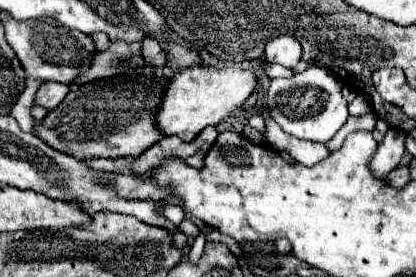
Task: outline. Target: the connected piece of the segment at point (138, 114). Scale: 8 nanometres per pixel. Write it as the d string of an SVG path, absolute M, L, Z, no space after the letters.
M148 66L148 72L142 72L140 78L122 76L72 86L62 104L36 126L36 134L54 150L74 158L140 156L148 146L164 138L154 122L168 82L170 78L164 76L162 68Z

